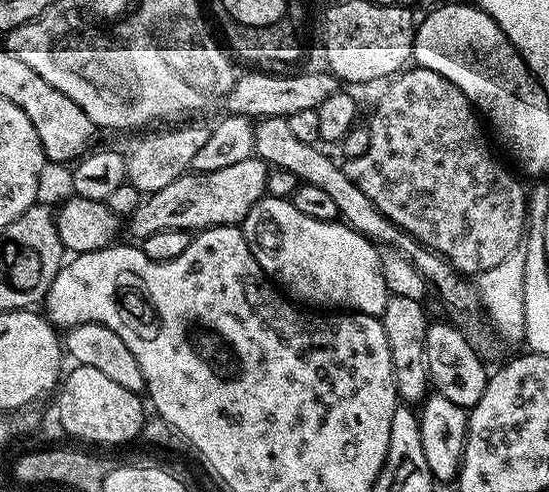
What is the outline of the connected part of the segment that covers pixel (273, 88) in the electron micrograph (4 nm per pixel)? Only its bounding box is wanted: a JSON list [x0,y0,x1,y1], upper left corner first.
[223,71,339,119]

